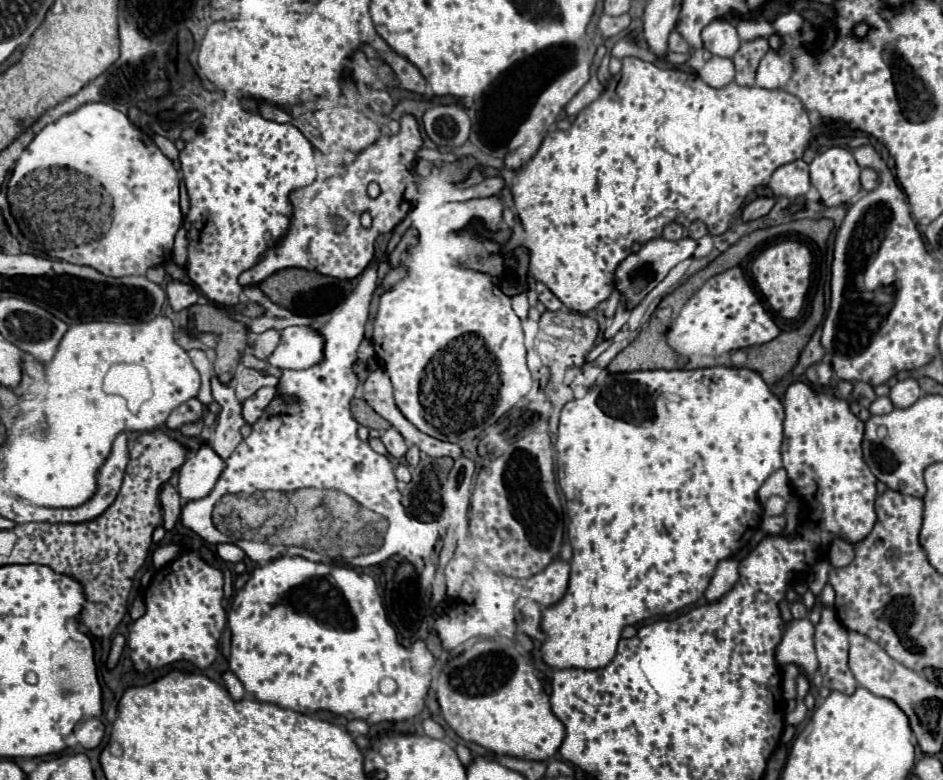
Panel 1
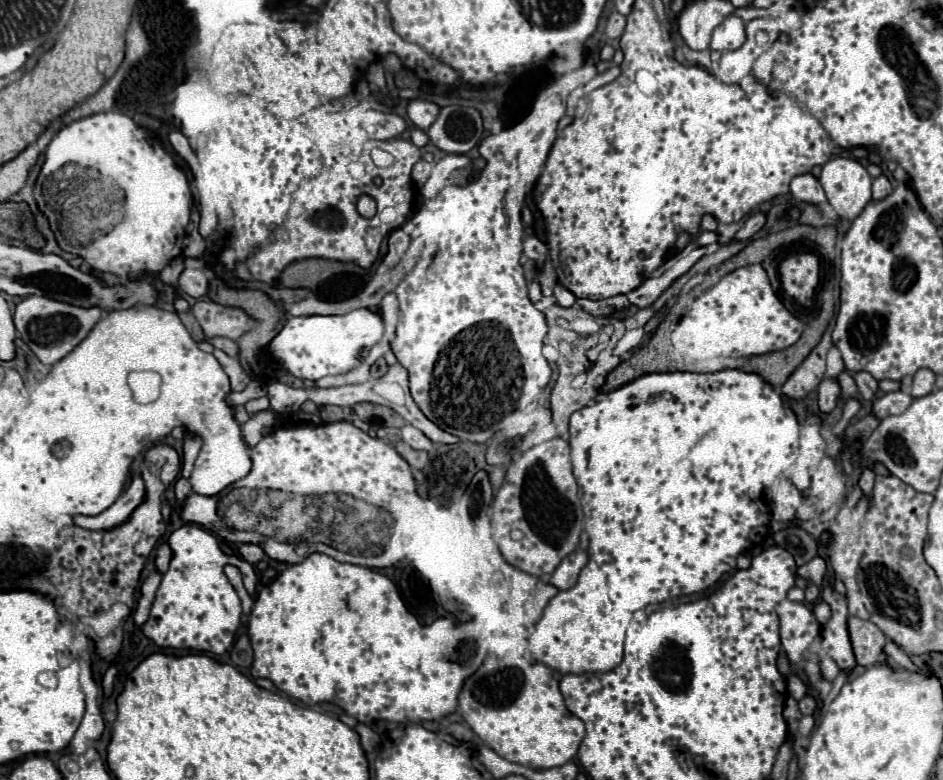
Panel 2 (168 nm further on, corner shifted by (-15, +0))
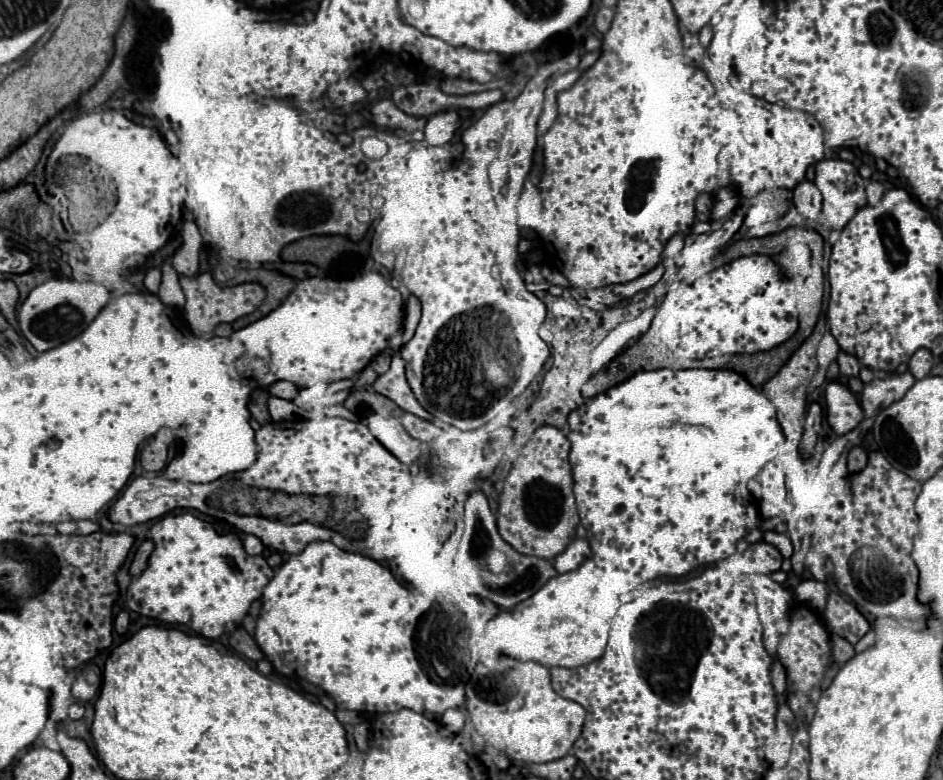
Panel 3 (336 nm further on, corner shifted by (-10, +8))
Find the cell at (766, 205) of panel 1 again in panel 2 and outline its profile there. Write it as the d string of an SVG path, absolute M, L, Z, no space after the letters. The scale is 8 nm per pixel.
M754 213L754 215L750 215L750 217L744 221L744 225L736 231L734 239L736 239L736 241L748 241L758 229L762 229L764 223L766 223L766 215L764 215L764 213Z

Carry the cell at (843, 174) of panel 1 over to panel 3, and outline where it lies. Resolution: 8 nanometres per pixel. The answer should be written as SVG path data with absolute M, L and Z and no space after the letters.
M823 159L823 161L819 161L815 165L815 185L819 187L819 191L823 195L821 219L831 229L843 229L849 223L849 219L857 213L857 209L867 205L865 181L859 175L859 171L855 169L855 165L849 163L849 161L841 161L841 159Z

